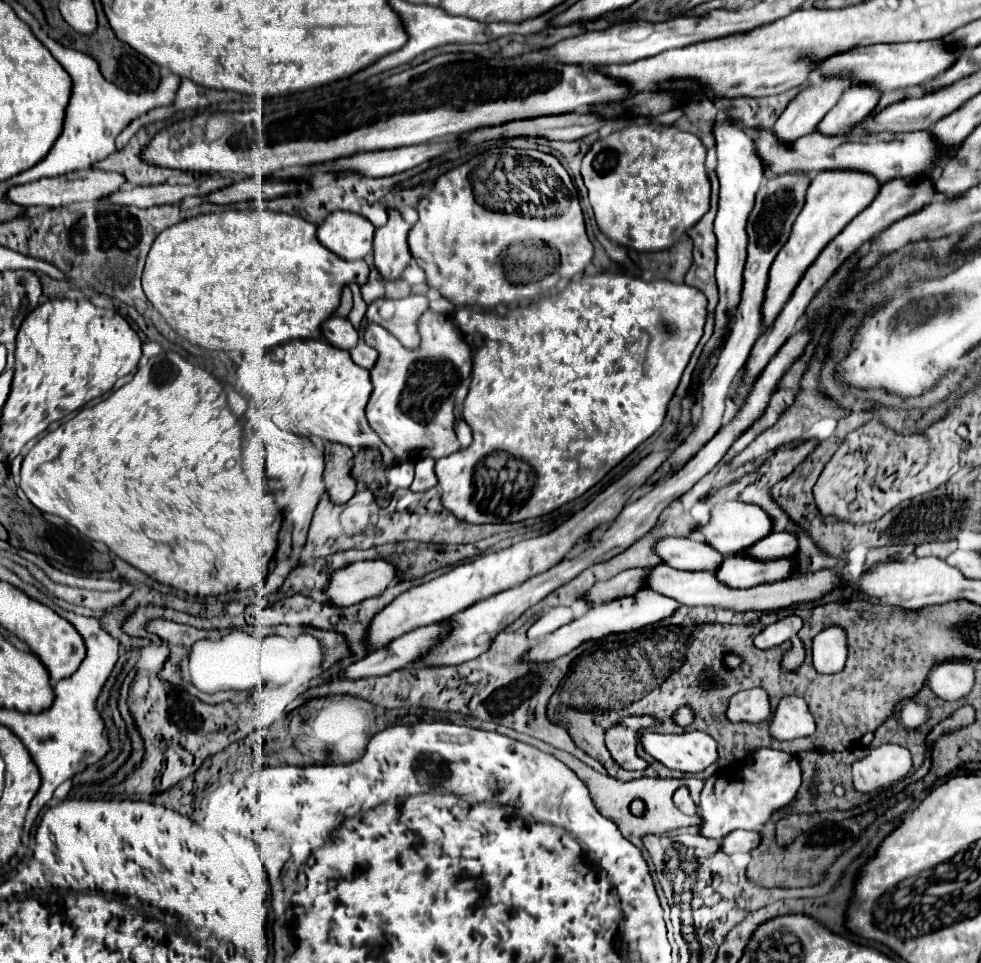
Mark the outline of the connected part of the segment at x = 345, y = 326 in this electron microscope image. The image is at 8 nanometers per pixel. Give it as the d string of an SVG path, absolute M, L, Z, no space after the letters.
M331 316L321 324L321 332L325 340L337 348L351 350L359 342L359 332L353 328L353 324L347 318Z

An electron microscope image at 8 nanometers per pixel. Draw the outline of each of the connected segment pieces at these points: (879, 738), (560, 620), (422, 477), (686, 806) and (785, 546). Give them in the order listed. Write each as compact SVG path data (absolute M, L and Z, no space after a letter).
M891 716L889 720L885 720L877 730L875 730L875 738L871 742L869 748L875 748L875 746L881 746L885 742L893 742L893 744L899 744L899 746L905 746L911 750L913 754L913 764L915 768L919 768L925 760L925 750L919 750L919 742L915 742L911 736L919 736L919 734L911 734L911 732L903 732L903 728L899 728L899 722L895 716Z
M551 608L549 612L545 612L529 630L527 630L527 638L531 640L539 640L551 632L555 632L557 628L569 624L573 620L573 612L571 608Z
M427 458L425 462L417 462L415 482L411 484L413 492L425 492L425 490L431 490L437 486L437 476L433 472L433 466L435 466L433 458Z
M681 787L674 793L673 802L685 814L695 814L695 811L697 811L697 807L686 787Z
M771 532L769 536L765 536L765 540L753 544L749 550L745 548L745 552L741 552L741 554L751 558L751 560L769 562L769 560L777 560L777 558L789 558L795 552L797 552L797 538L795 538L795 534Z

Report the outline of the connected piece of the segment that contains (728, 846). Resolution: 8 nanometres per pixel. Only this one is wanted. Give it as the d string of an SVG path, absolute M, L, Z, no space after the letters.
M735 830L729 836L723 838L721 850L725 854L735 854L735 852L751 852L757 848L761 842L761 832L759 830Z

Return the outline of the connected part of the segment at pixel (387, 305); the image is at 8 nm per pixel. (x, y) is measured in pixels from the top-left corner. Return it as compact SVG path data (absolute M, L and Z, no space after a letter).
M411 294L401 300L379 298L369 304L365 316L369 322L377 322L389 332L393 332L403 342L405 348L417 350L421 342L417 320L427 308L429 308L429 298L421 294Z

